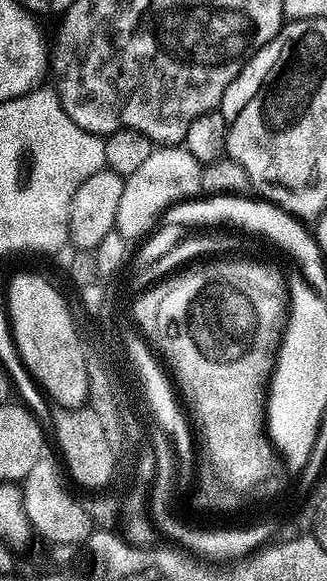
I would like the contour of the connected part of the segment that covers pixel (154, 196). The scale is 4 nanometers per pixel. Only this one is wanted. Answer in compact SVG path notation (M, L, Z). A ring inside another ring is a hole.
M157 147L135 175L125 178L119 211L115 211L116 230L129 243L137 243L157 228L165 212L196 198L201 193L201 167L195 155L183 147Z

